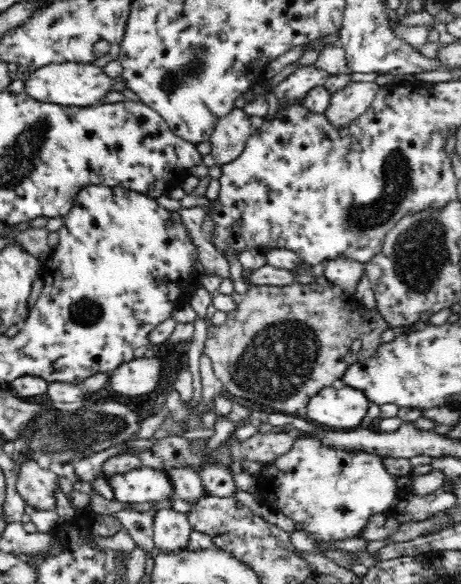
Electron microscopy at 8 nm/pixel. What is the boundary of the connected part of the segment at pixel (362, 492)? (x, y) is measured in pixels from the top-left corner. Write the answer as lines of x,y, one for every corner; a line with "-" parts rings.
300,435
288,453
276,457
260,472
268,487
277,492
269,503
276,511
284,513
294,522
296,528
304,529
312,538
323,543
361,539
368,519
376,513
388,514
393,503
403,494
397,482
398,476
386,469
383,458
368,451
346,451
322,443
317,436

